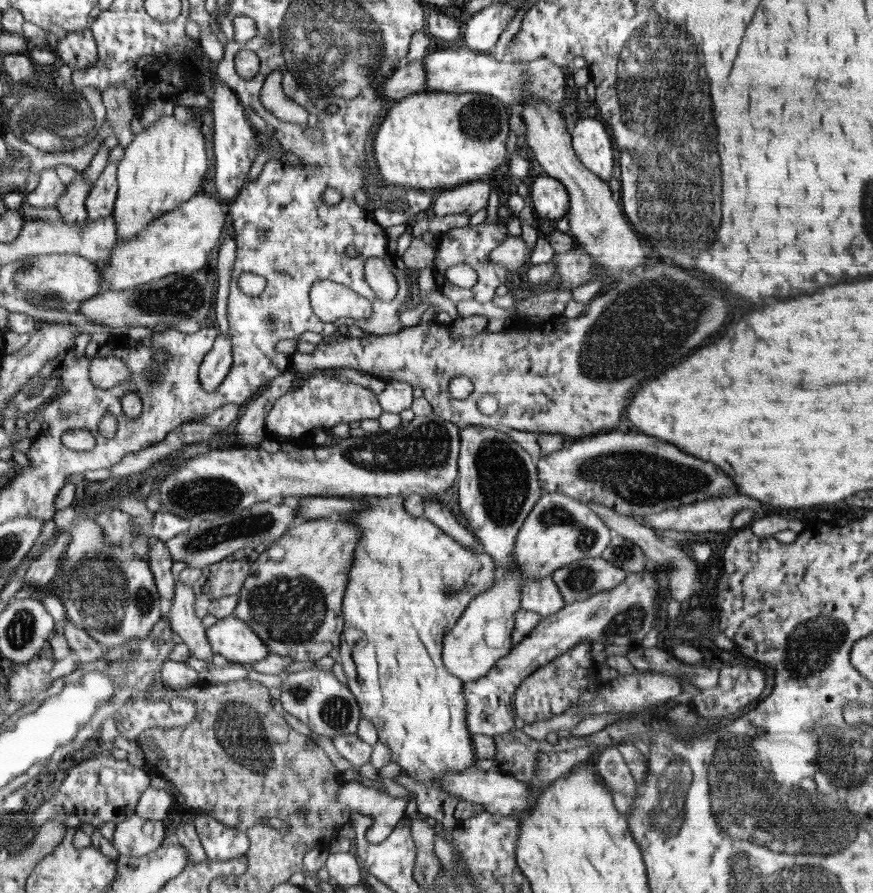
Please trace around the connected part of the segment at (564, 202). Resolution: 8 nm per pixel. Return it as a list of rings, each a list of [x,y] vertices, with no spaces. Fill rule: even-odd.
[[[540,176],[529,189],[537,221],[558,222],[569,214],[569,192],[560,180]]]

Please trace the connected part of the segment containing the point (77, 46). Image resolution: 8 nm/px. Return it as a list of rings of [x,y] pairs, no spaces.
[[[88,28],[68,32],[62,39],[52,40],[51,43],[58,63],[73,70],[86,70],[97,62],[97,45]]]

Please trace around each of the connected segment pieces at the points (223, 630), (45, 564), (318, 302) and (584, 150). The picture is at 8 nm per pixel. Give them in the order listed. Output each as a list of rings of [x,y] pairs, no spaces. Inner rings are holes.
[[[236,616],[218,619],[205,630],[205,636],[214,654],[230,662],[249,665],[270,654],[270,648],[253,632],[253,628]]]
[[[62,533],[57,536],[55,544],[41,554],[26,572],[24,577],[24,584],[30,586],[45,585],[53,580],[58,572],[58,564],[62,560],[62,551],[70,545],[70,534]]]
[[[316,280],[310,288],[309,298],[312,311],[323,322],[341,318],[368,320],[373,312],[365,297],[332,280]]]
[[[592,117],[582,118],[576,122],[572,134],[577,157],[594,174],[598,174],[598,178],[608,182],[614,168],[614,150],[602,121],[592,120]]]

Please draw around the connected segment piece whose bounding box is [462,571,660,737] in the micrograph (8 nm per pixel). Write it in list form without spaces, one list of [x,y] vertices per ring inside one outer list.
[[[654,572],[629,573],[622,584],[605,593],[596,593],[585,601],[566,604],[554,616],[540,618],[538,627],[524,640],[514,645],[490,670],[486,677],[478,681],[465,682],[462,686],[468,703],[466,723],[472,734],[494,736],[513,732],[516,722],[513,712],[513,693],[517,686],[538,667],[543,667],[552,659],[568,652],[584,641],[605,642],[620,646],[639,647],[642,638],[654,628],[656,604],[650,604],[650,596],[658,594],[658,574]]]

